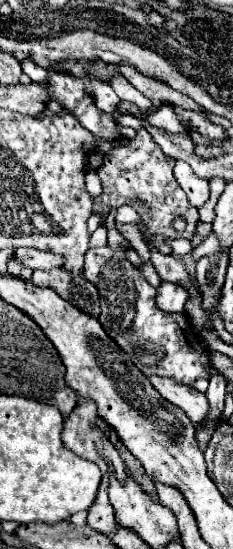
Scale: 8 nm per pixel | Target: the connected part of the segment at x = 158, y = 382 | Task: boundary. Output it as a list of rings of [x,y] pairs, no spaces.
[[[152,376],[150,378],[152,386],[172,404],[176,404],[180,410],[186,412],[186,416],[194,422],[200,424],[204,420],[208,420],[208,412],[210,412],[210,404],[208,398],[204,396],[204,392],[198,392],[192,386],[184,386],[184,384],[176,384],[174,380],[168,378],[160,378],[160,376]]]

